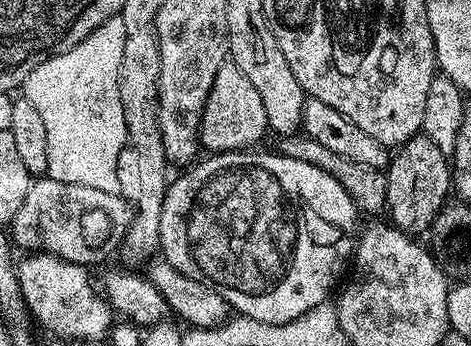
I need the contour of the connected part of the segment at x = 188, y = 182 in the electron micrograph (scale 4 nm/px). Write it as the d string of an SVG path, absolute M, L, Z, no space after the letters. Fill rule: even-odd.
M277 151L255 152L212 152L168 184L161 207L159 249L181 275L217 291L236 314L280 325L332 296L355 252L361 214L345 187L333 175L325 175L321 167L283 157Z

